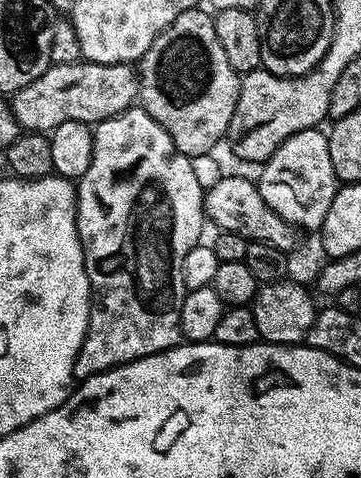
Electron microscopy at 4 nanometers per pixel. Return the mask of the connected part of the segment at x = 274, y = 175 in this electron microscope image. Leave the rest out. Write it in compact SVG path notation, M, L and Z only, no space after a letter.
M320 128L308 129L302 133L291 135L275 152L264 162L261 173L261 181L256 182L258 191L263 195L267 207L275 211L288 223L298 230L313 229L320 230L323 219L327 215L327 207L331 207L331 199L337 194L339 182L335 171L331 167L331 151L329 150L329 139Z

